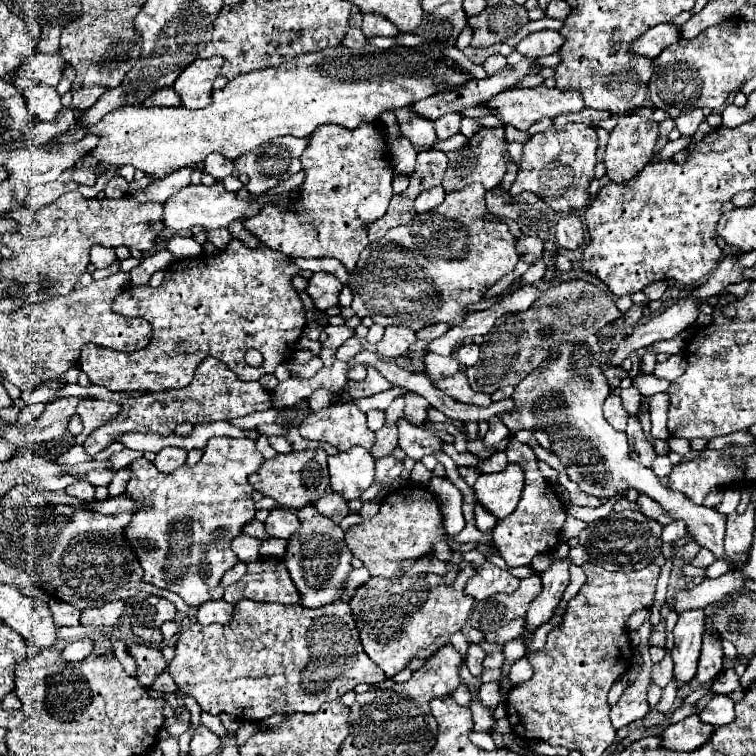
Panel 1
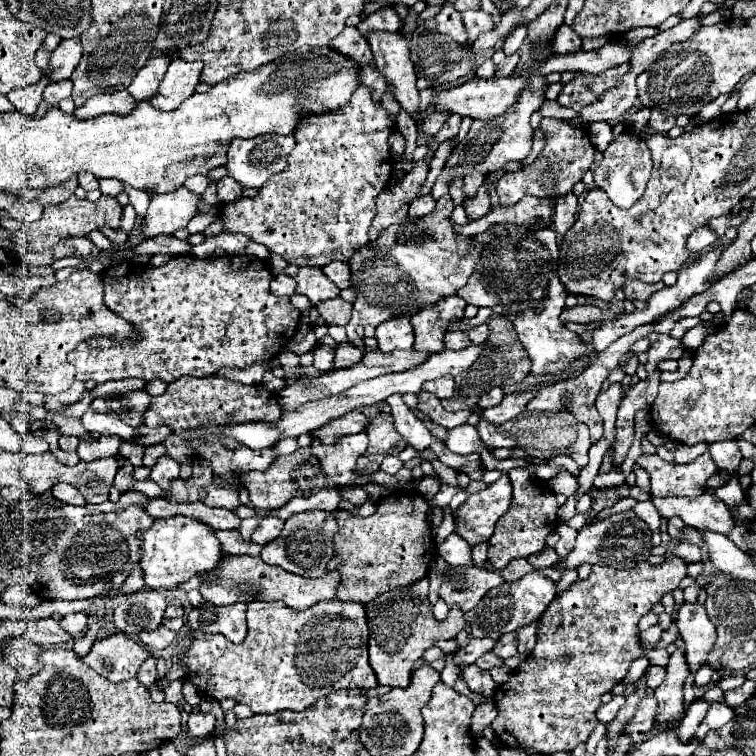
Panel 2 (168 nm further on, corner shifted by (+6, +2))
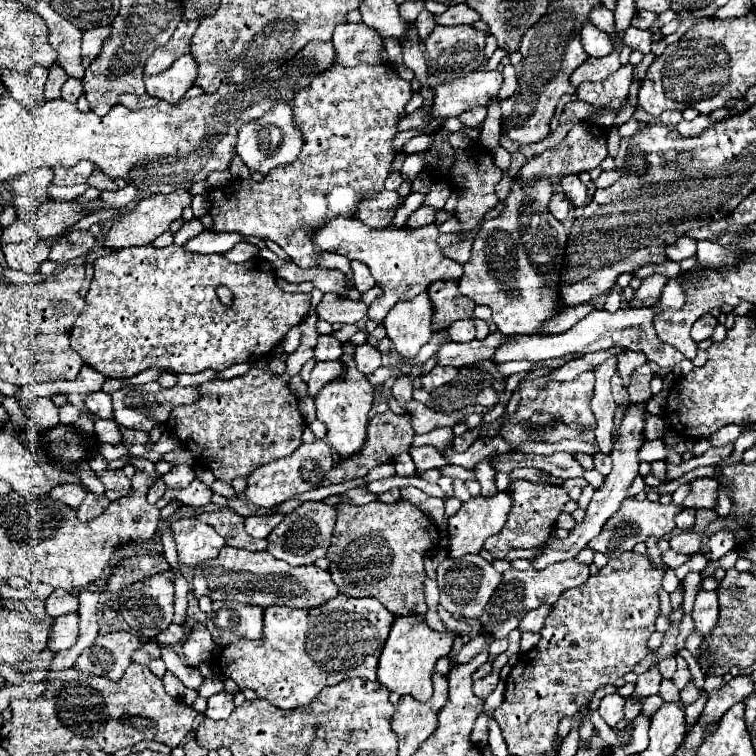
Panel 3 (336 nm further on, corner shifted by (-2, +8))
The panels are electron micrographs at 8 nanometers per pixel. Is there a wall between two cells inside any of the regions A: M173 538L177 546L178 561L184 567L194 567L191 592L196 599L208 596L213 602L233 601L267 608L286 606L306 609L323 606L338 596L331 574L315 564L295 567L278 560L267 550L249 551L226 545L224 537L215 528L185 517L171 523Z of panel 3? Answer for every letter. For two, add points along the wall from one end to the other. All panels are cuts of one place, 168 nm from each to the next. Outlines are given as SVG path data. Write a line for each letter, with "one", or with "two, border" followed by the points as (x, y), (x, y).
A: two, border (225, 544), (214, 557), (203, 560), (194, 567)

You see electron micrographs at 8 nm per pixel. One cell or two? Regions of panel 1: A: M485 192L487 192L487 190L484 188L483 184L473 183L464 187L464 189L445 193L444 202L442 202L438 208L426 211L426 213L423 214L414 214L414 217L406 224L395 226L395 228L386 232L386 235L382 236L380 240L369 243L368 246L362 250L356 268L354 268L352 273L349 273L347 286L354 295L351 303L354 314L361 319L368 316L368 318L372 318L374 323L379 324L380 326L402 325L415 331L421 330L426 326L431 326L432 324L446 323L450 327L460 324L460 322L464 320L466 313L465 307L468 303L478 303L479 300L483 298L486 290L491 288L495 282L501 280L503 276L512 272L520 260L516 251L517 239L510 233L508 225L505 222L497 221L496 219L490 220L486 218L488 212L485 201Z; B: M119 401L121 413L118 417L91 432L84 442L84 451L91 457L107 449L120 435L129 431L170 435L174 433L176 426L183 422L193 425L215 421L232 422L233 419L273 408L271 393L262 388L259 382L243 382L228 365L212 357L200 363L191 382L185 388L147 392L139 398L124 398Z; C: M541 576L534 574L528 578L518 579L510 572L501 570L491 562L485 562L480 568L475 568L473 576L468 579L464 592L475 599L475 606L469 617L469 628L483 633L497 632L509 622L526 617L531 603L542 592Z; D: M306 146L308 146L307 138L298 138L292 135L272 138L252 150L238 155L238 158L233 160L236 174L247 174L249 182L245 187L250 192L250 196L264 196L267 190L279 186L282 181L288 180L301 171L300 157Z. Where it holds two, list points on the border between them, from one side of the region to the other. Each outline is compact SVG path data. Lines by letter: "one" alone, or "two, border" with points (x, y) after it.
A: one
B: one
C: two, border (520, 580), (518, 586), (509, 593), (493, 593), (484, 599), (475, 601)
D: one

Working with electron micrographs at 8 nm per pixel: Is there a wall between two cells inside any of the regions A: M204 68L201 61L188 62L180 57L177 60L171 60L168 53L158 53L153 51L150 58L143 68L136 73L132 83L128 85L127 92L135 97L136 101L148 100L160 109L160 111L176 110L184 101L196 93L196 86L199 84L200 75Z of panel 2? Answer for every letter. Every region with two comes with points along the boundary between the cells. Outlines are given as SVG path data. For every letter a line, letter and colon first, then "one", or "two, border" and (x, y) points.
A: two, border (171, 60), (167, 65), (155, 95), (148, 100)

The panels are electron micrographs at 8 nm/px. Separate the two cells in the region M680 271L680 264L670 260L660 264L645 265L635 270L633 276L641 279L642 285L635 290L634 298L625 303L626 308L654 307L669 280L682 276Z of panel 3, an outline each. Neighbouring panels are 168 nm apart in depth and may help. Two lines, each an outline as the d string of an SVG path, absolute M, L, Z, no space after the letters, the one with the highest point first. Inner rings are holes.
M667 260L660 264L642 266L642 268L633 272L633 276L644 280L644 278L652 274L662 274L662 276L666 276L666 278L671 280L676 277L681 277L682 274L680 271L680 264L678 262Z
M652 274L641 281L641 286L634 292L634 298L625 303L627 309L636 307L654 307L661 298L663 288L670 279L662 274Z

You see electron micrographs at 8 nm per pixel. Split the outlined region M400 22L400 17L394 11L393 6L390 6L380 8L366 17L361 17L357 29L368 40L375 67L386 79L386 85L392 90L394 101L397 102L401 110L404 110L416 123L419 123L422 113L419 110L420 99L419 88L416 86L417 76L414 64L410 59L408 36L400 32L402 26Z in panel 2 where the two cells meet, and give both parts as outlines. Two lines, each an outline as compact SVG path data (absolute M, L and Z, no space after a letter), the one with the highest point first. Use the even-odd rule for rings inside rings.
M390 6L380 8L366 17L361 17L357 29L363 35L373 31L400 32L402 26L400 22L400 17L394 11L393 6Z
M373 31L367 32L365 37L371 47L375 67L386 79L386 85L392 90L394 101L397 102L401 110L404 110L416 123L419 123L422 118L422 113L419 110L419 88L416 86L417 76L414 64L410 59L408 36L401 32Z

